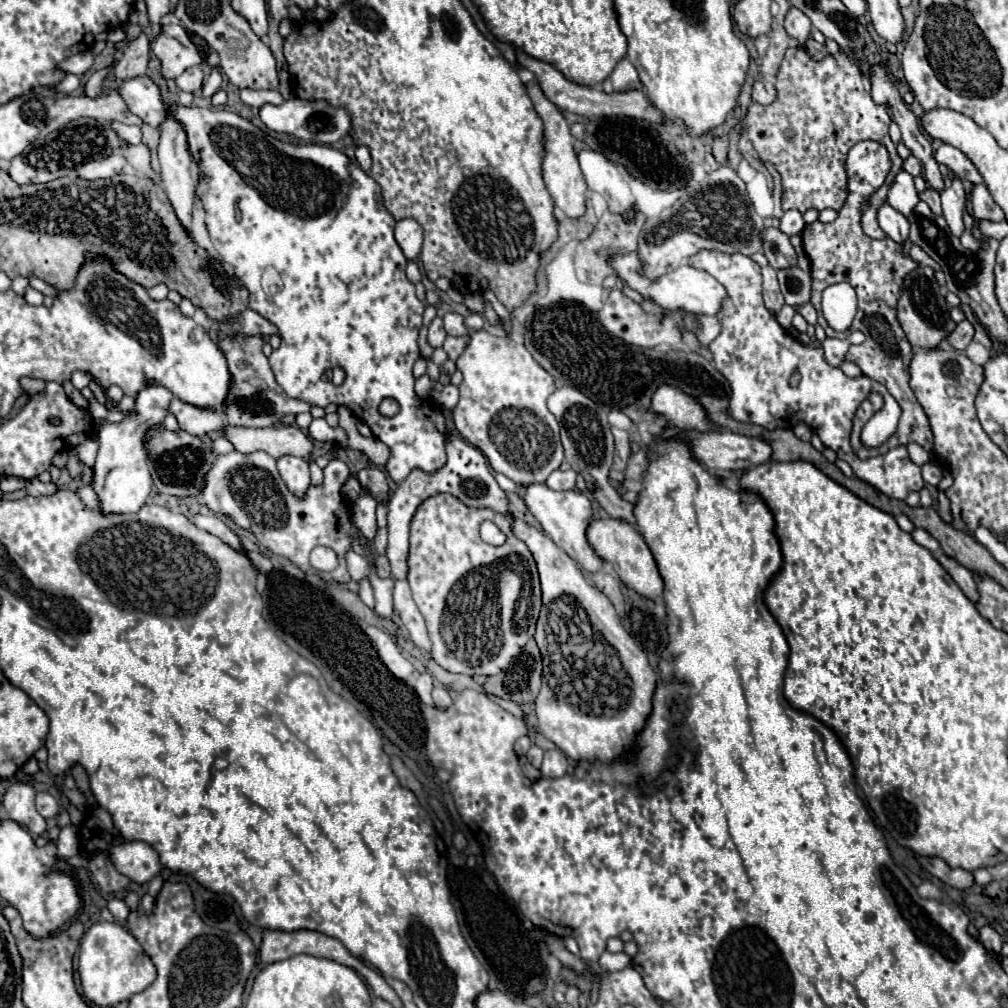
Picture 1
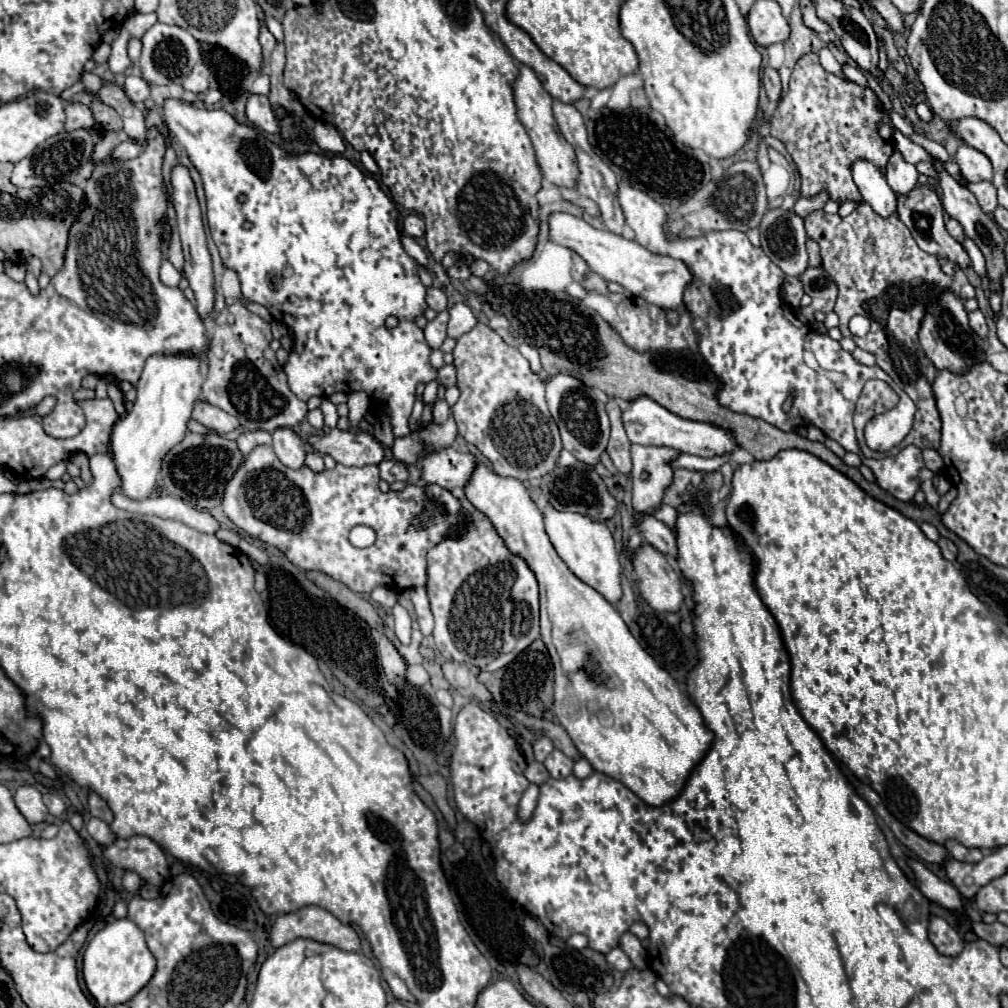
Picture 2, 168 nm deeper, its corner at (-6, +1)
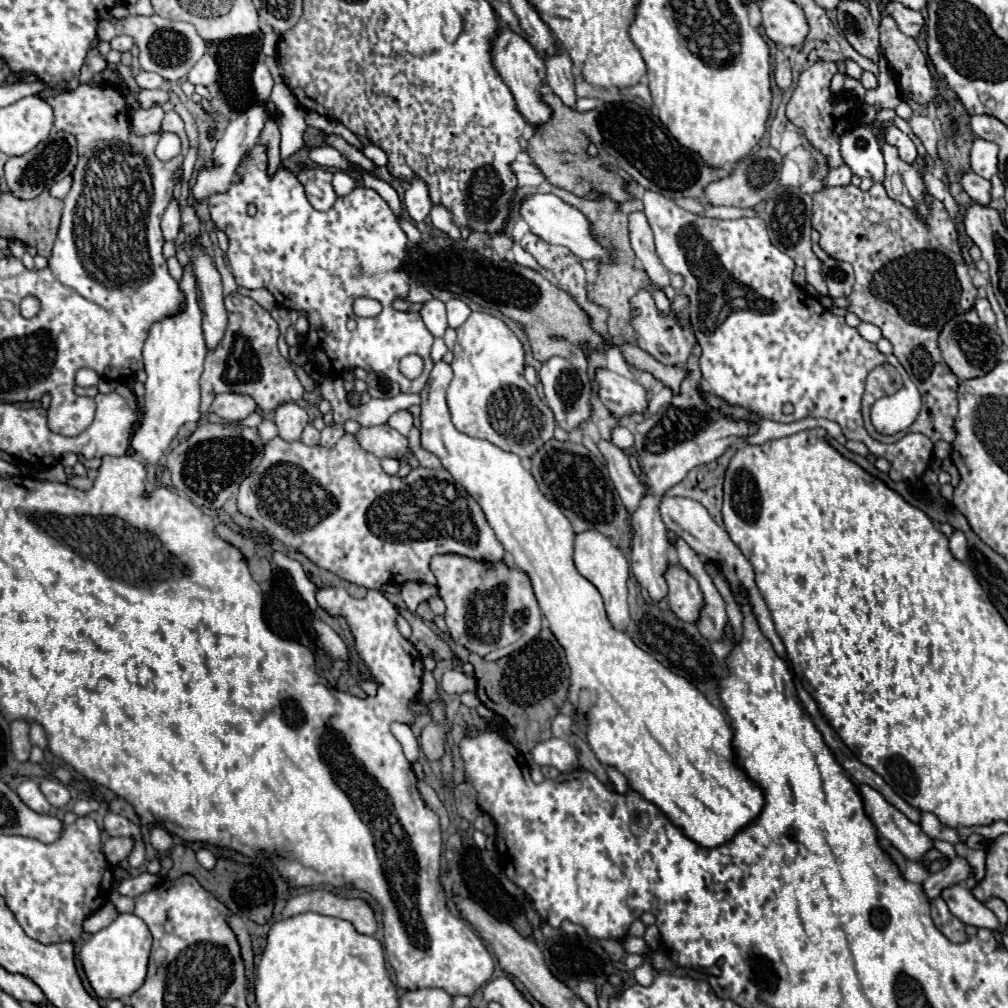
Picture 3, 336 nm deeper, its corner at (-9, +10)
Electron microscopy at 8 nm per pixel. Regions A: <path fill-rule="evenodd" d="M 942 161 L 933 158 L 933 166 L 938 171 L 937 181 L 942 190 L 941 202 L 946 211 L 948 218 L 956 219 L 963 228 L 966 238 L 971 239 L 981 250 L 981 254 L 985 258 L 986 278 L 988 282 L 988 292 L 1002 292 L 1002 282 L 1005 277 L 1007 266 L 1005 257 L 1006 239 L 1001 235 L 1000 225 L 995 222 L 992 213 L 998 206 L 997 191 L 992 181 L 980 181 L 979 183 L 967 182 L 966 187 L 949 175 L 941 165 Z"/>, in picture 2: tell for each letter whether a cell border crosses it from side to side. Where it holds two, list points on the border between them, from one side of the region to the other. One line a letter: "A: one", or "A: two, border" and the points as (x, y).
A: two, border (965, 187), (975, 197), (980, 208), (991, 216)

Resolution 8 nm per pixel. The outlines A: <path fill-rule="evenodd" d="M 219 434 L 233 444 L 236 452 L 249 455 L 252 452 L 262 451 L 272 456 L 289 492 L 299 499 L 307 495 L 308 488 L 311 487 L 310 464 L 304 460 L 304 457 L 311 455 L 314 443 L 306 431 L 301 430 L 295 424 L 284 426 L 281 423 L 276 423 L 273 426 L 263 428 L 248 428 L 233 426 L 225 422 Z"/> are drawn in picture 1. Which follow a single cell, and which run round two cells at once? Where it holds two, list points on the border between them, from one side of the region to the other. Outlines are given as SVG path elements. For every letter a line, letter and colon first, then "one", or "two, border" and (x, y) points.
A: two, border (303, 458), (295, 455), (282, 455), (275, 460)

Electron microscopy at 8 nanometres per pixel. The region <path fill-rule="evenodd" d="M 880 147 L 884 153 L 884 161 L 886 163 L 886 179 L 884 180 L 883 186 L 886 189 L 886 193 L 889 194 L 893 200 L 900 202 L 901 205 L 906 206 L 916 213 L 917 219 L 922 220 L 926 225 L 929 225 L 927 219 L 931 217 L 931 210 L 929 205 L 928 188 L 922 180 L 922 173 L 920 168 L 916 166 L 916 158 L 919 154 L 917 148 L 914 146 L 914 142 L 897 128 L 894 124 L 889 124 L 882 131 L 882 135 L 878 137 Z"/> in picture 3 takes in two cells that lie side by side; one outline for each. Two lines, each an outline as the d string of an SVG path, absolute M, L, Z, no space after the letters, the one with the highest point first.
M891 123L882 131L881 136L883 136L889 146L894 146L894 148L896 148L897 154L899 154L903 162L916 165L916 158L918 158L919 154L917 153L916 146L914 146L914 142L906 133L902 132Z
M879 136L879 143L884 153L886 163L886 179L883 186L886 193L893 200L900 202L916 213L917 219L929 225L927 219L931 217L928 188L922 180L920 168L916 165L906 164L900 159L894 146L889 146L883 136Z

